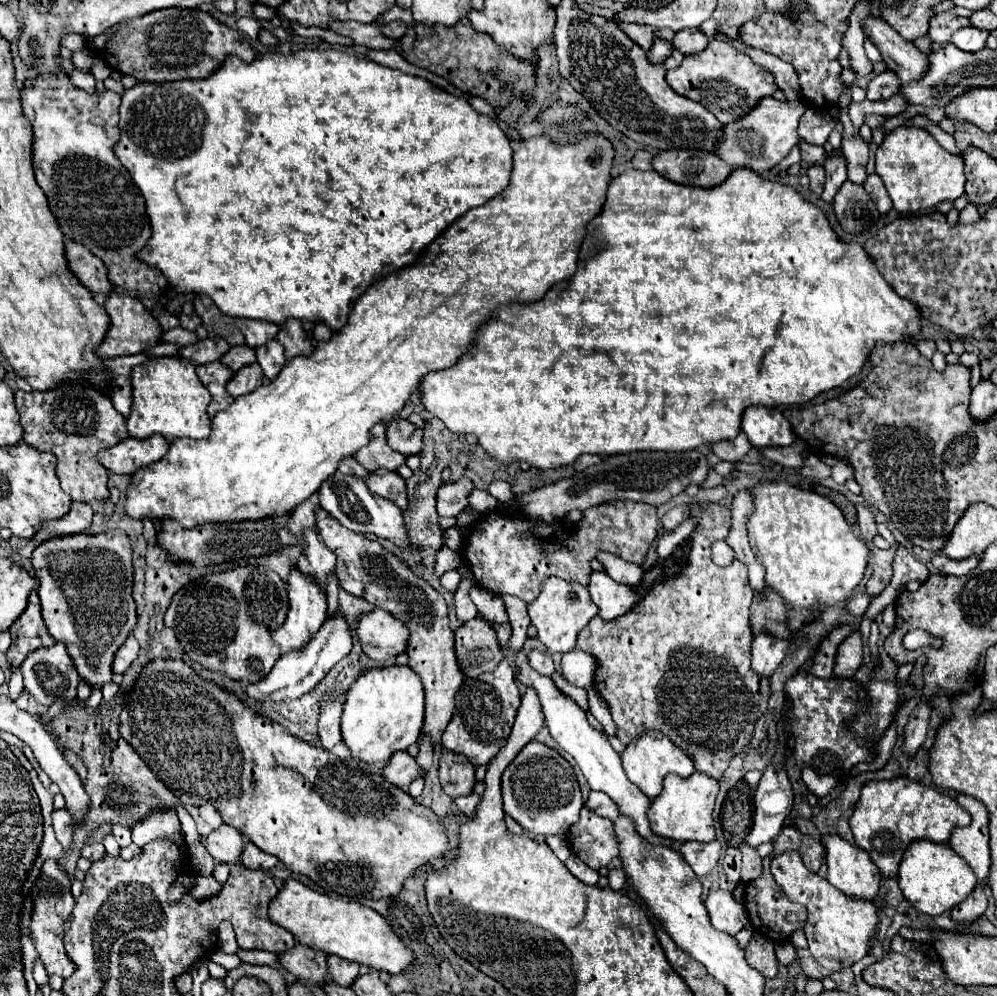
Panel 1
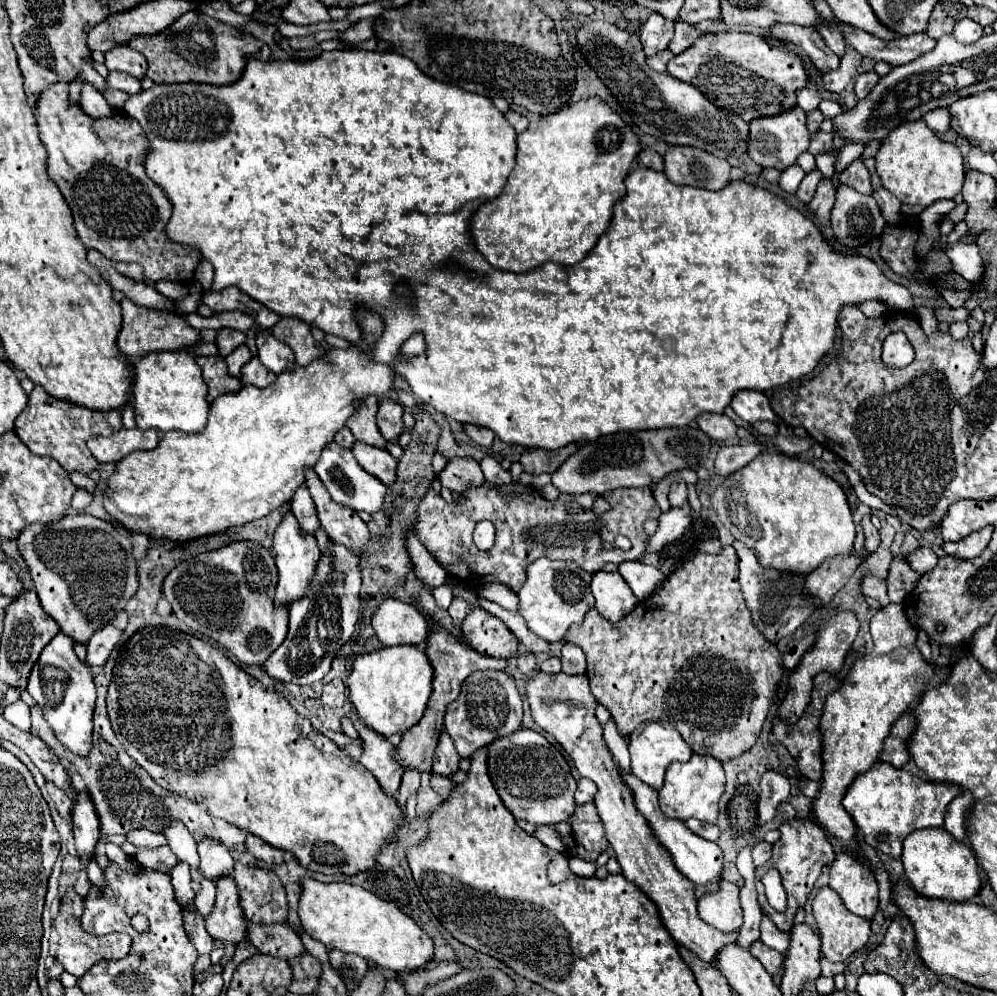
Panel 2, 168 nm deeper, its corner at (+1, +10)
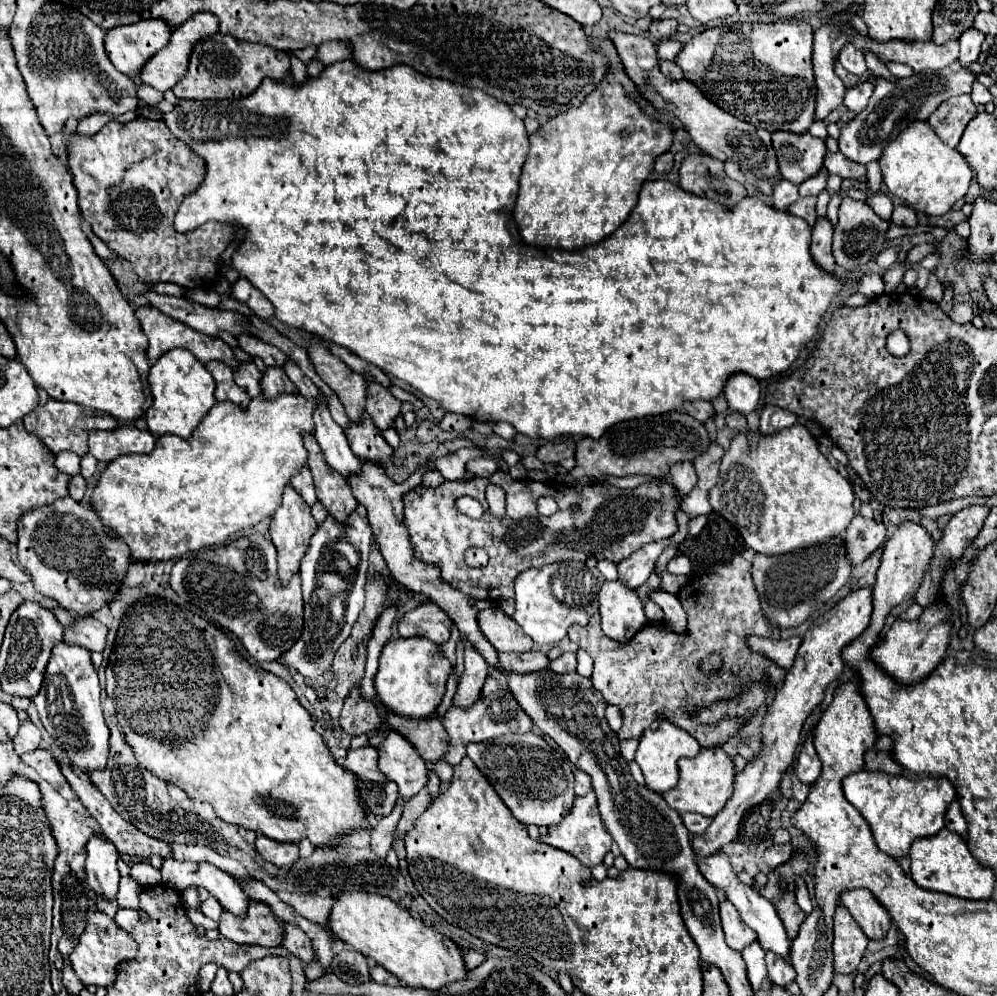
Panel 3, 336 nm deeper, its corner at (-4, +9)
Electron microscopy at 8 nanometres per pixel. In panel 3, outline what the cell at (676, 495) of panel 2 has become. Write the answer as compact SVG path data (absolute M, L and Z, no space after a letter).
M678 462L670 468L670 480L674 482L674 486L680 490L682 496L686 496L698 482L696 470L692 462Z

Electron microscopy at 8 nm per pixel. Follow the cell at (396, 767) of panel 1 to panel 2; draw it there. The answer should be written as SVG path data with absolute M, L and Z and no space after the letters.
M363 729L363 733L359 733L359 737L365 743L365 751L363 751L363 759L359 759L359 763L363 763L381 783L381 787L385 789L385 793L395 795L403 777L403 765L399 765L393 757L395 747L381 735L371 733L371 729Z

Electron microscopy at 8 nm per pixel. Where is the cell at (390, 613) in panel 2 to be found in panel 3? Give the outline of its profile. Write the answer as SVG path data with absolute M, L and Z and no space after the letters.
M424 602L410 610L398 624L398 632L402 638L410 636L426 636L436 644L444 644L450 638L452 618L434 602Z

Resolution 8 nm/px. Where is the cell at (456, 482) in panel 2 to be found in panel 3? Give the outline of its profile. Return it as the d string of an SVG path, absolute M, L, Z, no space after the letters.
M476 458L476 460L470 460L466 470L474 476L490 476L494 472L498 472L498 462L494 458Z

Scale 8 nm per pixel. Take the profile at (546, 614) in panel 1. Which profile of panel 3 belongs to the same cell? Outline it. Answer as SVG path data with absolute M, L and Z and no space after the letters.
M558 562L558 564L548 564L542 568L530 568L516 578L516 612L514 620L518 626L528 634L536 644L540 646L554 646L558 644L566 634L572 624L586 626L588 618L598 612L598 592L602 588L604 576L598 572L598 568L586 568L582 562Z

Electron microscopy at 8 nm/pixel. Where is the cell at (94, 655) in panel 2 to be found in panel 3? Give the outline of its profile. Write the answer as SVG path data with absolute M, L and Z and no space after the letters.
M82 616L74 620L72 626L64 628L64 644L78 644L90 652L102 652L106 646L106 634L108 630L98 622L98 618Z

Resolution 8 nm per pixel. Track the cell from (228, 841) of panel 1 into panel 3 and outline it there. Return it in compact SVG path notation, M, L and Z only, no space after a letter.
M166 858L160 872L162 872L162 884L178 892L188 886L202 886L220 902L220 906L226 912L238 916L246 914L246 902L250 900L238 886L238 882L234 882L230 874L218 870L208 862L181 862L174 858Z

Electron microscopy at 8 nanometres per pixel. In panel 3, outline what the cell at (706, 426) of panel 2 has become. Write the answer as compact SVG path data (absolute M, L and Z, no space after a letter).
M686 402L684 410L690 416L694 416L696 420L700 420L700 422L704 422L710 416L714 416L714 410L712 410L712 404L710 402Z

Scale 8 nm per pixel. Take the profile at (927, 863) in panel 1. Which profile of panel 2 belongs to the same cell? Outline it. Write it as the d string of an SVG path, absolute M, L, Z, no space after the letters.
M943 827L941 829L923 829L911 833L903 841L903 869L911 887L929 899L943 901L967 901L977 895L981 887L979 865L971 853L971 849L959 841L955 841Z

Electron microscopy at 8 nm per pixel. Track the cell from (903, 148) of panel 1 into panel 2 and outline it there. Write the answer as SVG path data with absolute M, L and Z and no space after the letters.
M921 119L893 129L881 143L875 161L883 187L901 203L927 207L939 199L953 199L963 185L963 155L959 147L939 139Z

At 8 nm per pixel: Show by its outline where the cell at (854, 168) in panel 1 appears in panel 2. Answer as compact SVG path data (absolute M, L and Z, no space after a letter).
M855 159L845 171L841 171L839 181L845 185L853 185L853 189L861 191L863 195L871 195L871 191L873 191L871 183L869 183L869 171L861 159Z

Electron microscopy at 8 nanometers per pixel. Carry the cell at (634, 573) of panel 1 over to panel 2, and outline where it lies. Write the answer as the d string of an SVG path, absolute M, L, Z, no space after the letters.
M623 561L617 567L617 571L627 581L627 585L631 587L631 591L635 593L635 597L639 601L647 599L665 577L659 569L655 569L651 565L645 565L641 561Z

